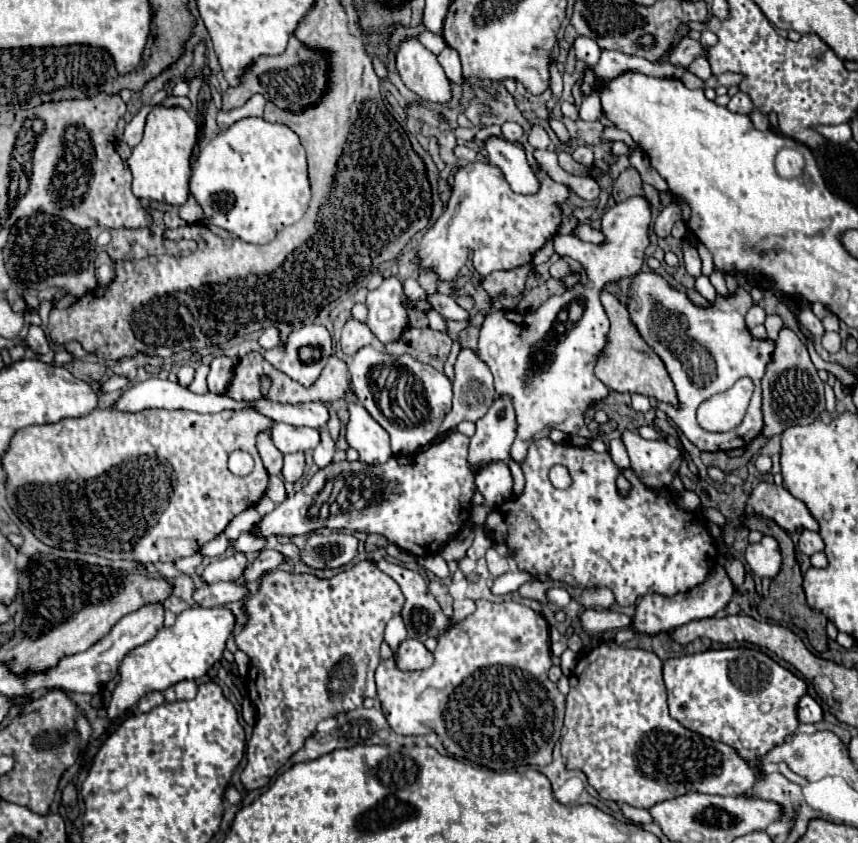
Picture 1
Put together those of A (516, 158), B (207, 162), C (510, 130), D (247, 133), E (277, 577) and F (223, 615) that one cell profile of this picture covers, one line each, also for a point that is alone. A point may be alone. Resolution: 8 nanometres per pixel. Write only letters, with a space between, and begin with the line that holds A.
A
B D
C
E
F

